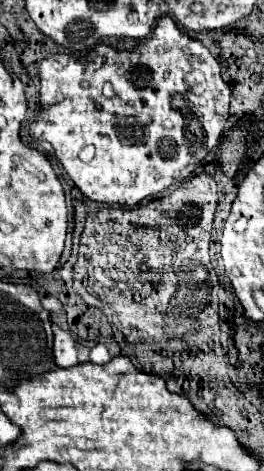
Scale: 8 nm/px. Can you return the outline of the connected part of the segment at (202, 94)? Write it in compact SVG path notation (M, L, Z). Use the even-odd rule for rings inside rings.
M160 17L156 29L152 35L144 41L140 41L132 51L118 51L110 45L96 45L90 53L82 57L74 55L52 55L42 61L40 65L40 111L36 121L30 125L30 135L34 139L46 139L52 143L56 157L64 165L66 173L74 181L74 185L92 201L108 203L108 205L120 205L120 207L134 207L146 197L156 197L160 191L164 191L170 185L182 183L206 157L206 153L218 145L220 135L224 131L226 119L228 119L228 105L230 105L230 87L222 81L220 65L210 51L190 35L182 35L178 25L170 17Z

